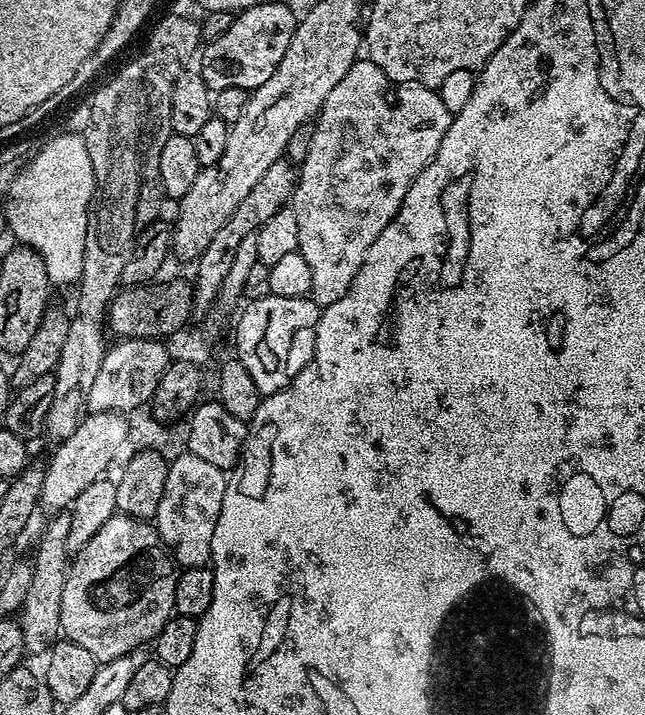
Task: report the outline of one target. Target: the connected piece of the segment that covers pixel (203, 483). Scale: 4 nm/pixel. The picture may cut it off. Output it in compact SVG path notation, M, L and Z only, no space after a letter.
M190 451L183 455L168 465L166 490L162 494L162 502L158 502L154 527L181 569L203 568L212 559L210 538L214 538L214 526L218 526L218 514L222 510L228 480L225 469L210 466L210 462Z

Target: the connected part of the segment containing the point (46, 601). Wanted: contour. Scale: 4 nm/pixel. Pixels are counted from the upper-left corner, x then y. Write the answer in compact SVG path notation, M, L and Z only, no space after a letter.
M70 511L53 513L50 520L40 536L36 556L32 558L32 582L18 614L24 648L29 655L43 655L56 643L61 633L62 591L70 563L70 553L66 546L67 535L70 534Z

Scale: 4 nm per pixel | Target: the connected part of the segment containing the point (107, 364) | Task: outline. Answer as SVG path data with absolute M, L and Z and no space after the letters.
M121 339L107 349L102 358L102 364L95 375L92 389L89 394L87 409L93 412L119 412L129 414L135 408L140 408L149 403L158 386L158 378L168 368L170 355L163 339L155 340L130 340Z

